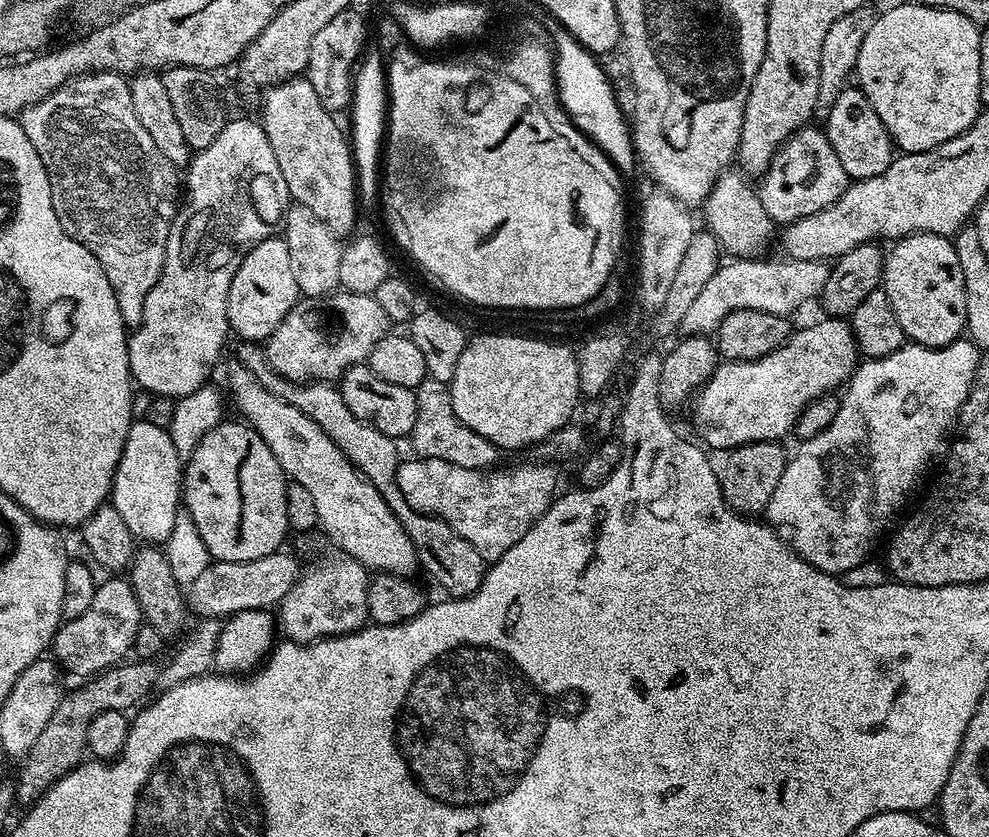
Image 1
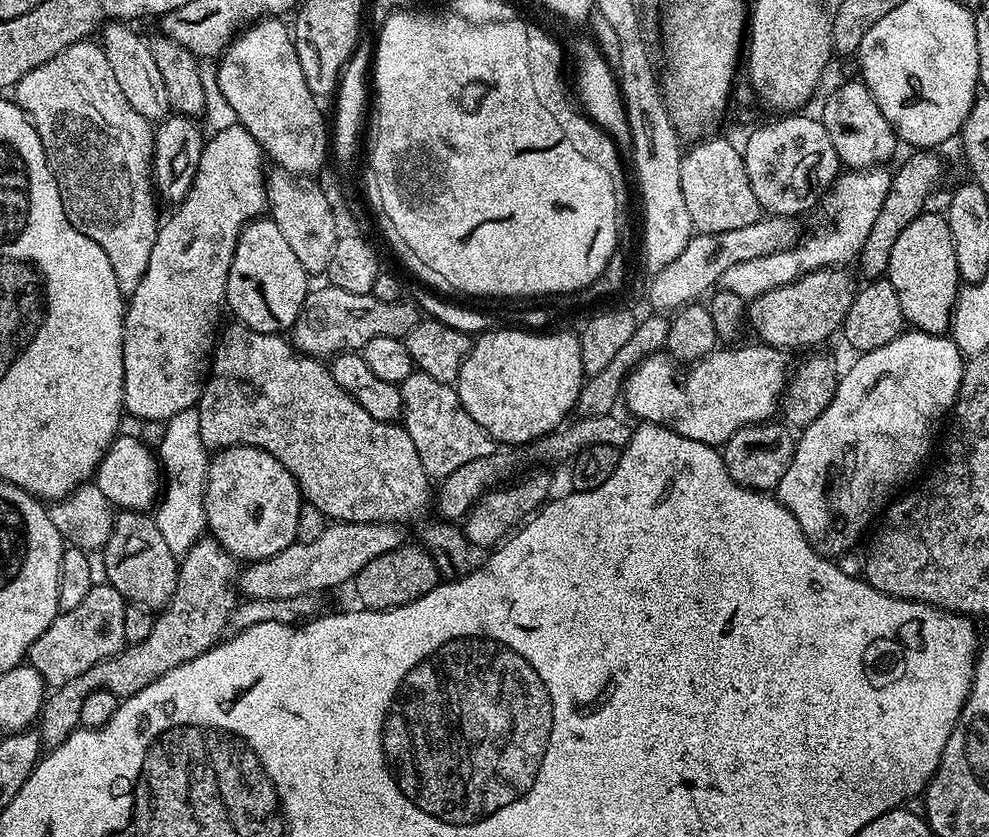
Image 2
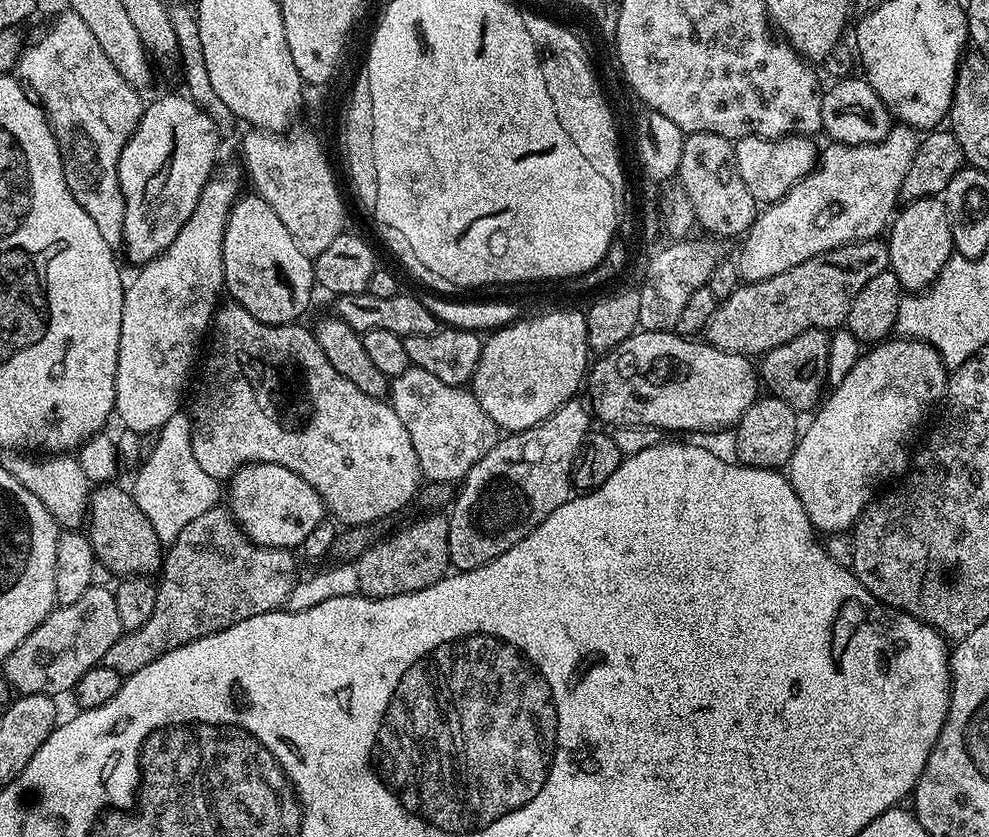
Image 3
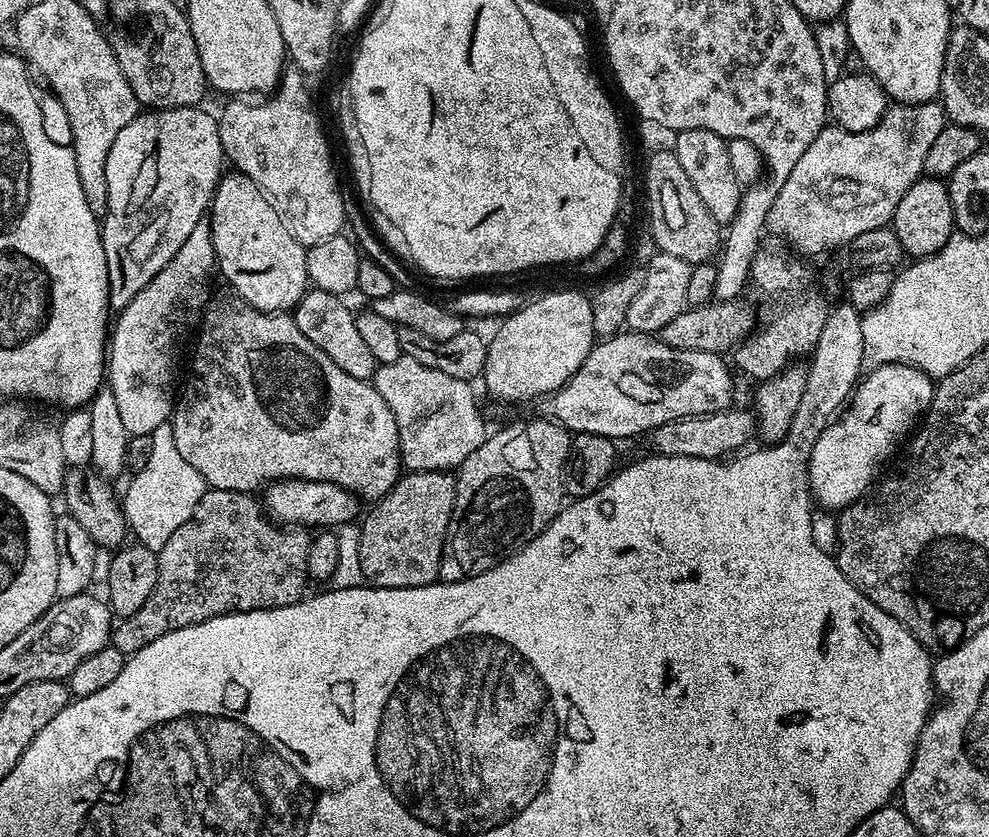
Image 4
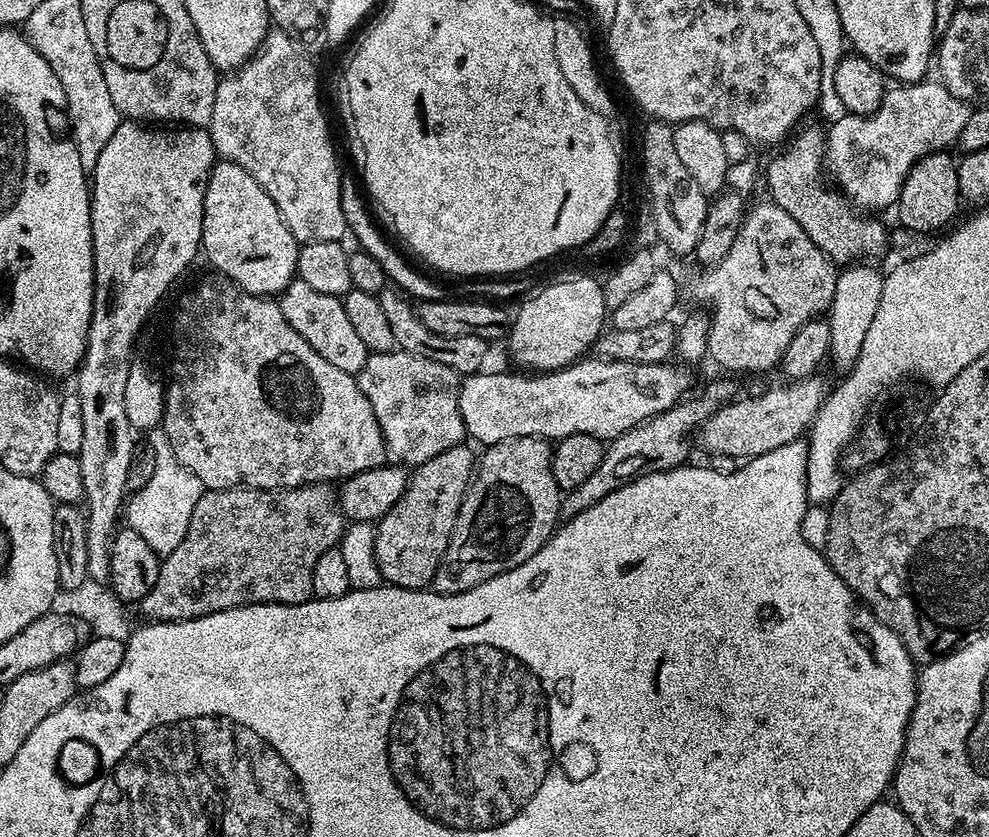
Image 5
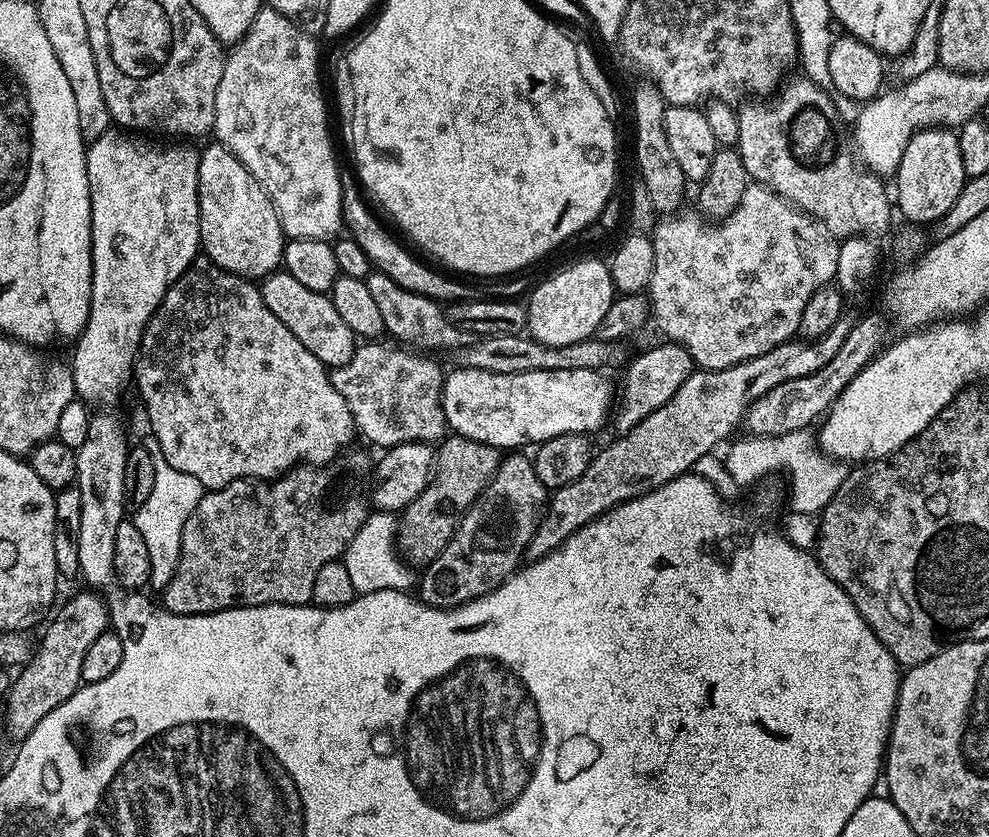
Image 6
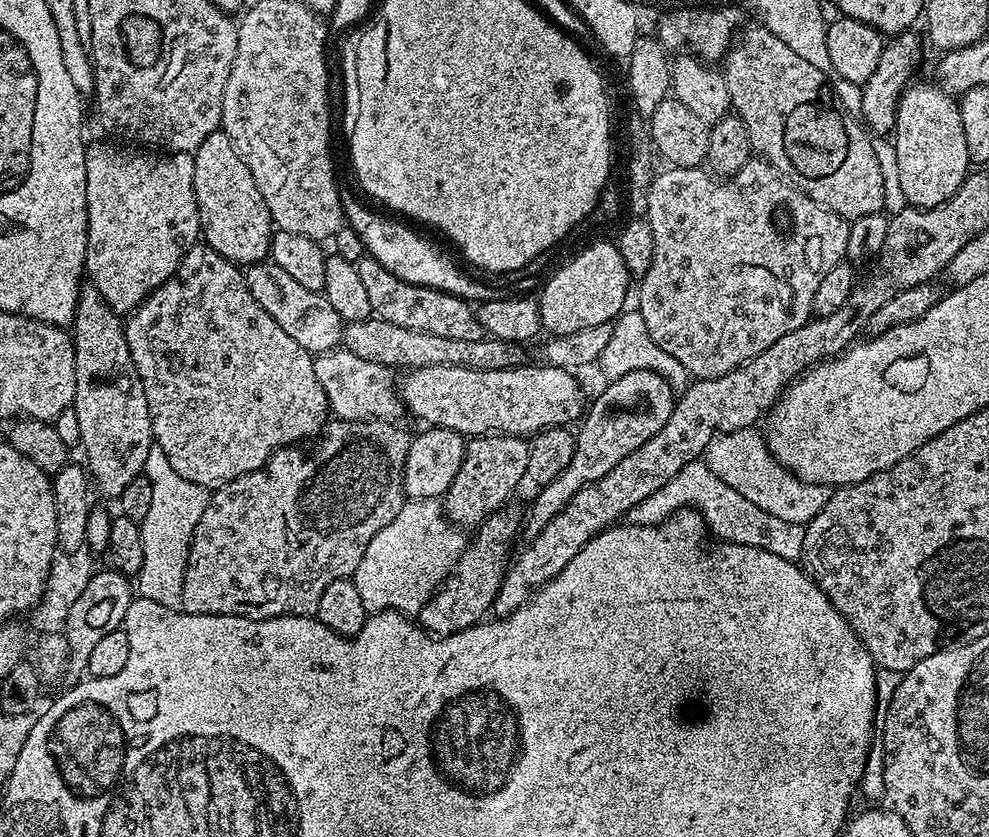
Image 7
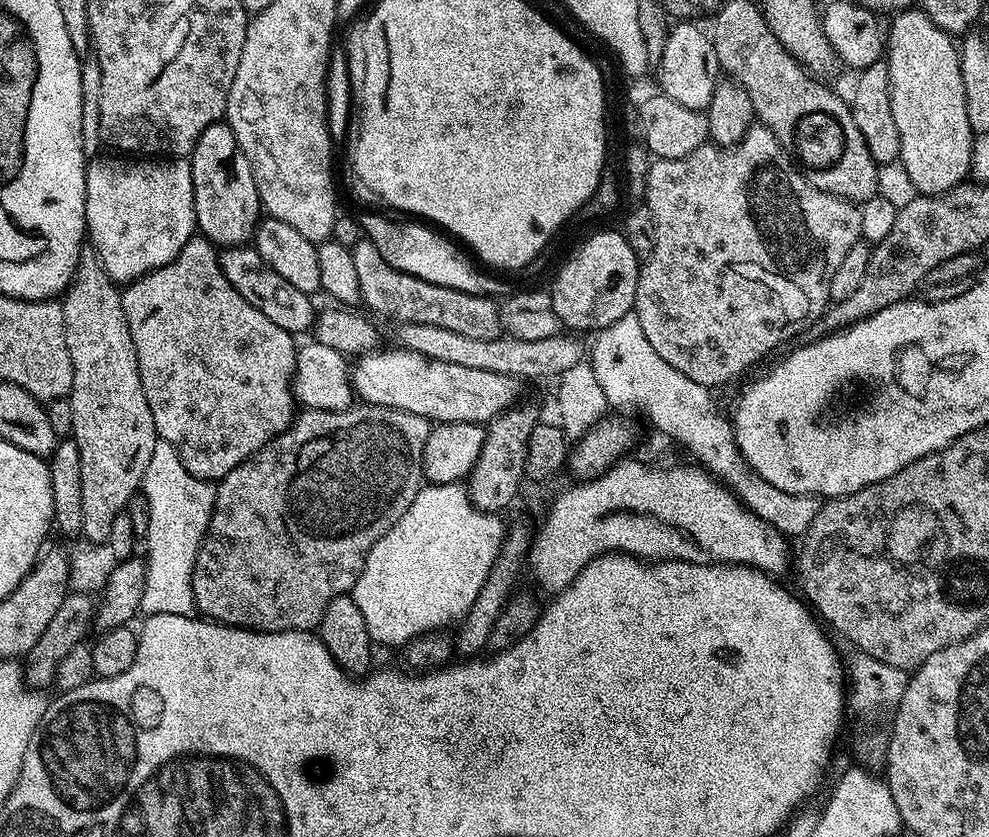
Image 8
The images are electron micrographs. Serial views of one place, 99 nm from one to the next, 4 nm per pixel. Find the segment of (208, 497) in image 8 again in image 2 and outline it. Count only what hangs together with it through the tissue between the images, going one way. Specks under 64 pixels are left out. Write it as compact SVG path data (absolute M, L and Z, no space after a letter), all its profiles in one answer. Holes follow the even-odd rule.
M196 408L182 410L166 422L166 438L160 443L158 459L162 469L162 495L155 505L154 519L172 553L182 558L205 535L208 526L204 487L208 481L210 452L204 447L198 430Z

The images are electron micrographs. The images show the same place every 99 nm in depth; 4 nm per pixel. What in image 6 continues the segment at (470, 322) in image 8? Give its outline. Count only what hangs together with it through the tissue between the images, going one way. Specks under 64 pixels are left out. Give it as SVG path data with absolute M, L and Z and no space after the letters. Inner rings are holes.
M373 270L368 275L367 281L370 286L370 294L374 297L378 311L382 313L384 331L389 337L392 335L396 339L393 341L404 343L416 350L433 348L436 352L452 354L458 348L470 346L478 338L475 332L459 328L450 319L447 311L442 307L441 301L415 293L414 290L406 290L394 282L393 278L379 270Z

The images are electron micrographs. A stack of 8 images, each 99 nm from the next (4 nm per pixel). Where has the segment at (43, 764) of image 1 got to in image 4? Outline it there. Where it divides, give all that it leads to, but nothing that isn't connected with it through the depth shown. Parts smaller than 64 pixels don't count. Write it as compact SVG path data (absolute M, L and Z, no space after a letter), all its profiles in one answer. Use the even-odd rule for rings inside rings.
M208 488L194 506L194 514L174 534L158 553L158 582L146 598L138 614L123 617L113 627L111 647L119 648L125 658L133 656L142 646L150 646L162 634L201 624L227 612L253 612L263 608L281 608L305 599L304 587L310 584L306 554L310 554L312 536L300 526L277 526L266 515L261 501L250 492Z

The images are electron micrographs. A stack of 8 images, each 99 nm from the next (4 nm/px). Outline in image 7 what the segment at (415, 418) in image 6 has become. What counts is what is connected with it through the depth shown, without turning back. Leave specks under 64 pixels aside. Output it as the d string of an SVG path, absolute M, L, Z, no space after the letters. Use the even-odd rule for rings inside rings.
M333 350L319 353L314 359L314 374L326 392L331 415L337 420L375 418L395 421L396 416L405 415L406 409L398 391L393 369L378 362L366 362L358 354L346 350Z

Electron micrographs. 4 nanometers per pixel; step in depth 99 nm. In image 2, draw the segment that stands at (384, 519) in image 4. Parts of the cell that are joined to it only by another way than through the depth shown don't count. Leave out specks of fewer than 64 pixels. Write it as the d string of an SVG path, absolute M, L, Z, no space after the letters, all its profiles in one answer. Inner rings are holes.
M408 542L374 558L374 562L366 562L366 566L362 566L362 570L356 576L354 587L356 587L356 596L360 599L361 609L381 612L406 606L422 598L422 594L430 594L430 590L434 590L441 580L434 558L430 558L430 554L419 543Z

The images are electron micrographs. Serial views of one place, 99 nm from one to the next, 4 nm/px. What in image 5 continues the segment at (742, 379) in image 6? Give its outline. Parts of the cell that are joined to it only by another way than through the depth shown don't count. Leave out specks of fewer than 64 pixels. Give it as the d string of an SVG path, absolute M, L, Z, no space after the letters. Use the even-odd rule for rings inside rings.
M712 380L697 396L689 395L670 410L651 416L646 422L623 432L618 439L611 441L605 447L604 457L602 463L598 465L598 470L594 470L594 474L590 474L590 478L586 478L582 486L578 486L563 497L563 515L568 518L578 515L582 510L594 506L594 502L606 498L606 494L618 490L643 473L680 467L689 459L688 444L684 441L688 432L695 433L700 425L706 422L706 418L710 418L710 414L714 414L737 395L735 392L736 388L730 381Z

